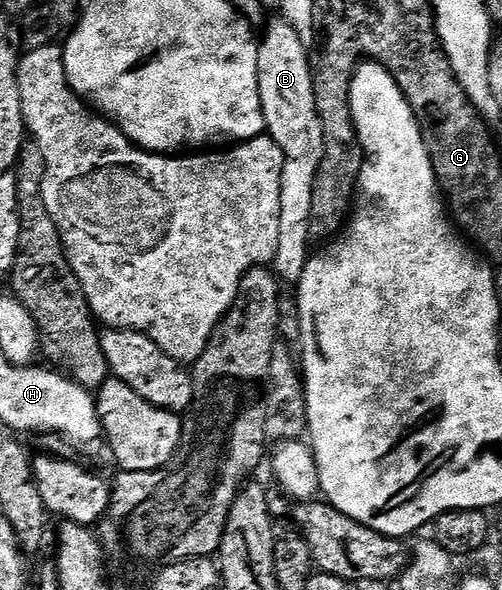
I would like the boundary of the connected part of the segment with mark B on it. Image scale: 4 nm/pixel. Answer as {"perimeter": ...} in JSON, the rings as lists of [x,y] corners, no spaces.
{"perimeter":[[[276,18],[265,25],[266,33],[258,40],[258,93],[260,106],[266,119],[266,132],[280,146],[284,156],[284,166],[280,174],[280,243],[276,245],[276,254],[272,261],[272,271],[283,285],[297,285],[304,274],[304,266],[309,262],[312,249],[312,237],[308,230],[308,218],[312,216],[312,186],[324,158],[326,135],[324,126],[320,126],[320,114],[316,110],[316,94],[310,73],[311,57],[306,56],[306,48],[298,37],[298,32],[289,19]]]}

